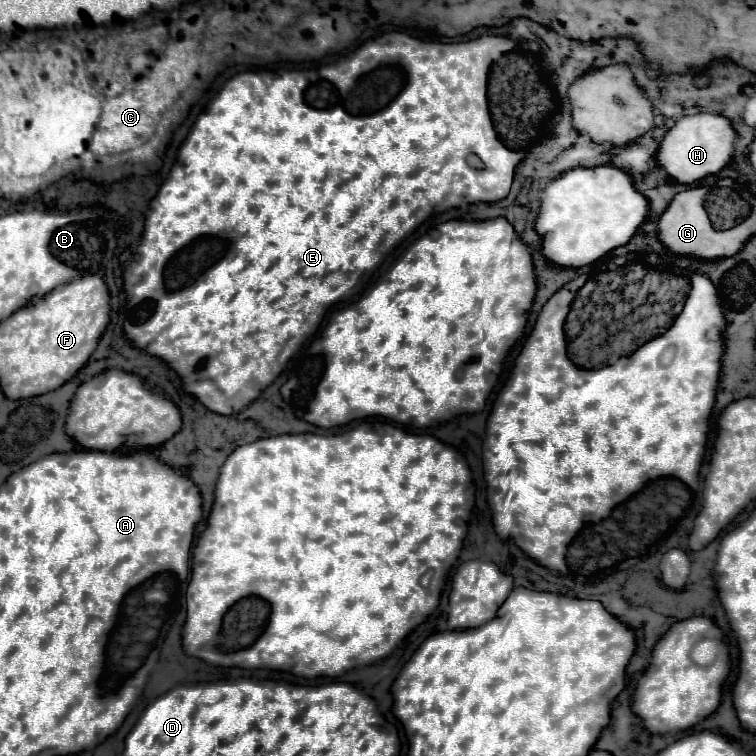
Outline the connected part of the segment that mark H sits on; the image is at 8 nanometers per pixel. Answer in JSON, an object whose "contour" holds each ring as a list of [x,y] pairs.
{"contour":[[[698,113],[698,115],[682,117],[664,135],[662,145],[658,147],[658,153],[656,153],[656,161],[658,161],[658,167],[676,183],[692,185],[708,175],[718,173],[730,161],[734,141],[736,141],[736,131],[732,129],[730,121],[722,115]]]}

